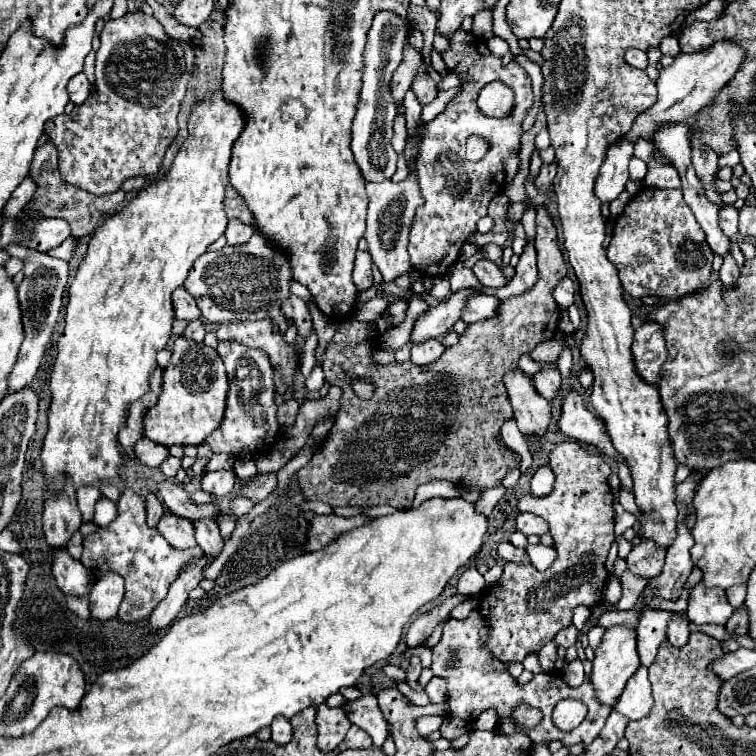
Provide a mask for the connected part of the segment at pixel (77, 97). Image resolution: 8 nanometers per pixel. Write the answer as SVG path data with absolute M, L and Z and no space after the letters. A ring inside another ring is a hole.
M84 72L76 74L68 82L68 94L70 94L70 102L74 102L74 104L82 104L88 98L88 94L90 94L90 82L88 82L88 78L86 78Z

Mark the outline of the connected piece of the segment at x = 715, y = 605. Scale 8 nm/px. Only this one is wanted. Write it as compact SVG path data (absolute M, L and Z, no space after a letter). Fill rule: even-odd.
M696 584L690 592L690 606L686 616L694 624L726 624L728 618L734 614L734 608L728 604L724 590L706 588Z

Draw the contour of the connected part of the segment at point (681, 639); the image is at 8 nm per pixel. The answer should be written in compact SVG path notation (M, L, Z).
M674 614L668 624L668 642L676 648L682 648L688 642L688 618L684 614Z

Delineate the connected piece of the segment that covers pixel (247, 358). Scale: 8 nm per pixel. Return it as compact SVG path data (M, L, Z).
M218 342L218 354L222 356L230 380L228 400L226 400L226 414L218 430L206 438L206 444L212 448L212 452L220 452L220 446L224 450L234 452L236 446L272 446L278 436L278 420L276 420L276 386L274 386L274 368L270 366L270 360L266 358L264 350L242 346L240 342Z

